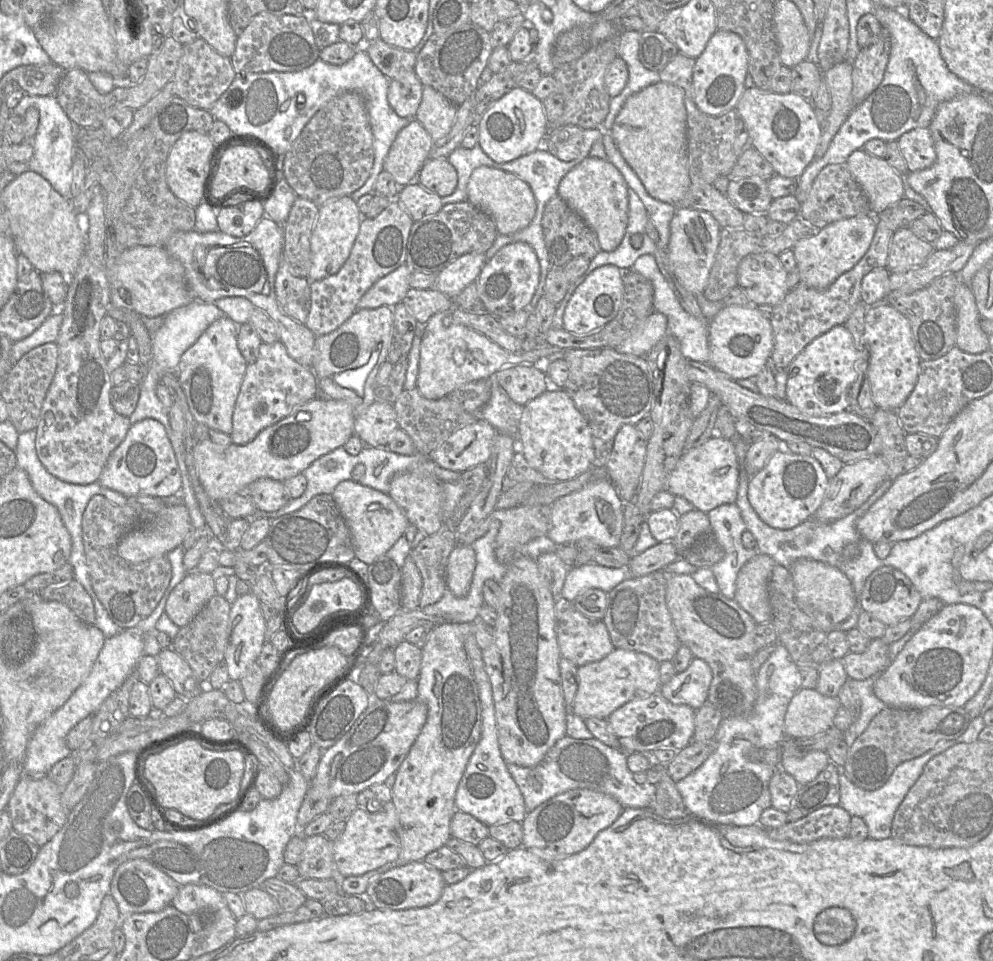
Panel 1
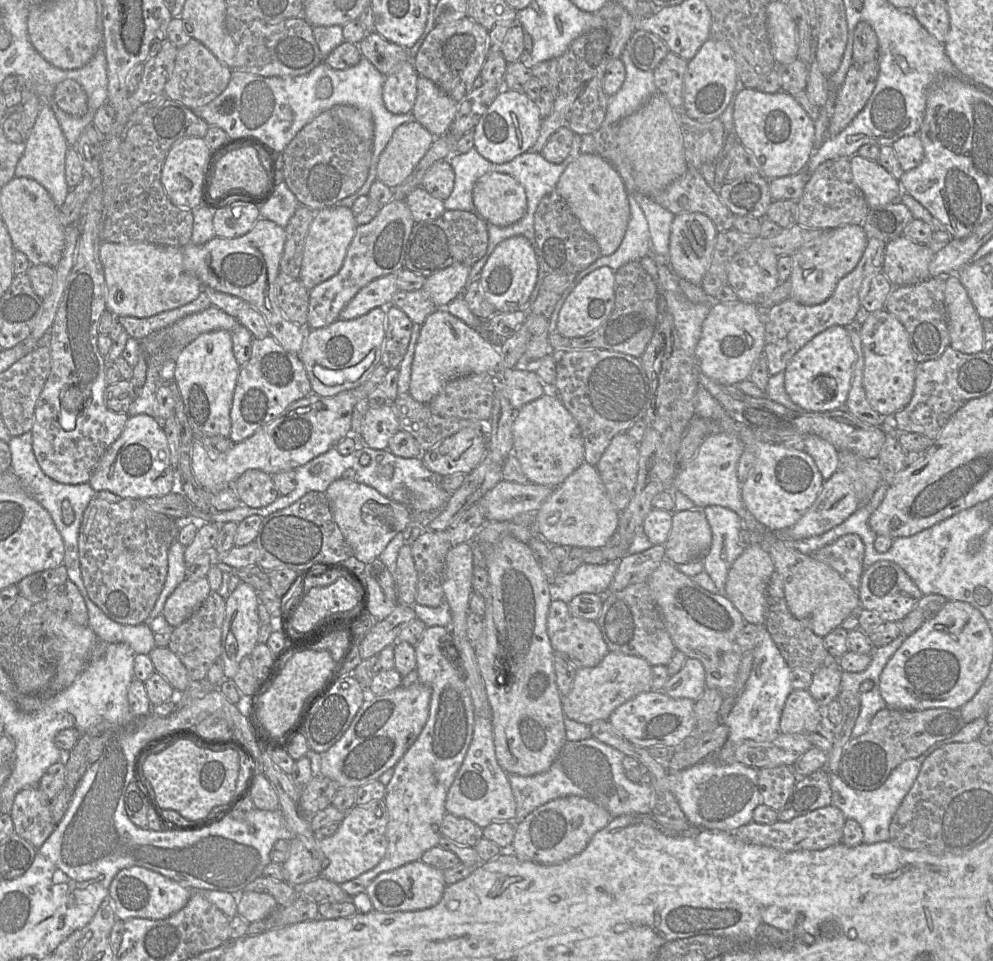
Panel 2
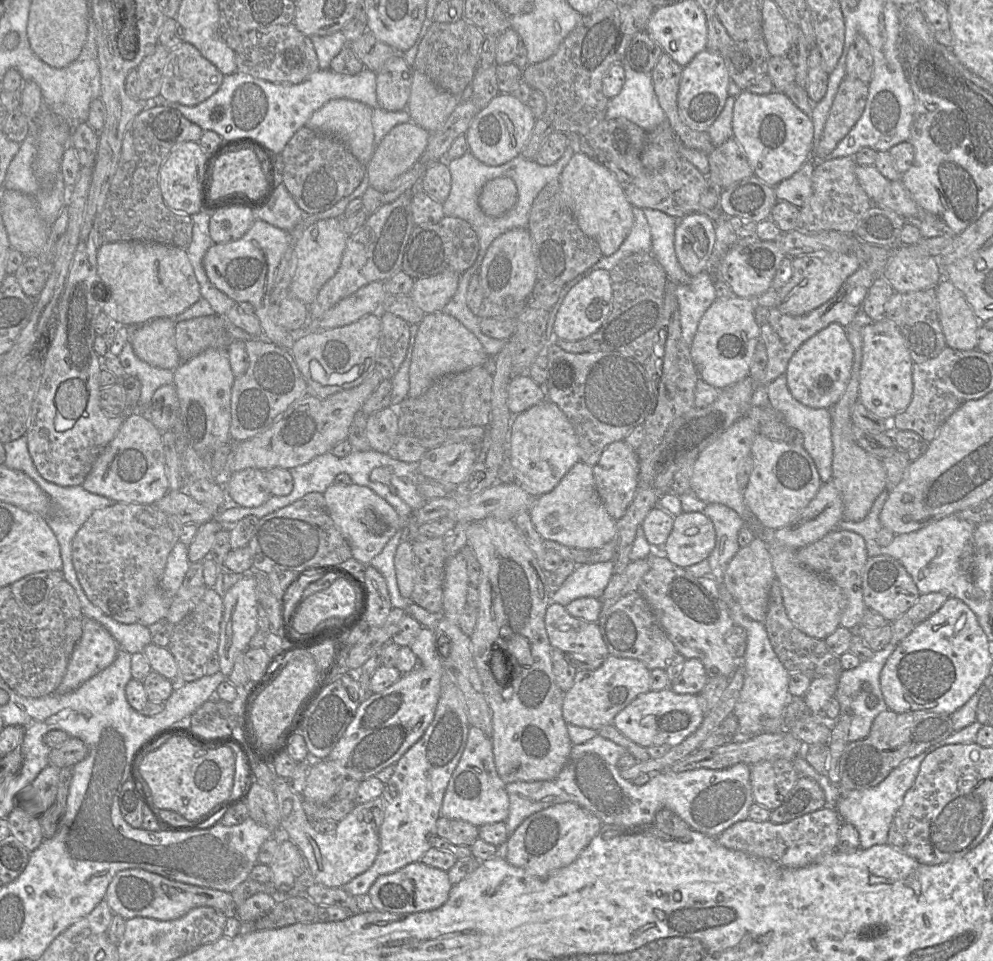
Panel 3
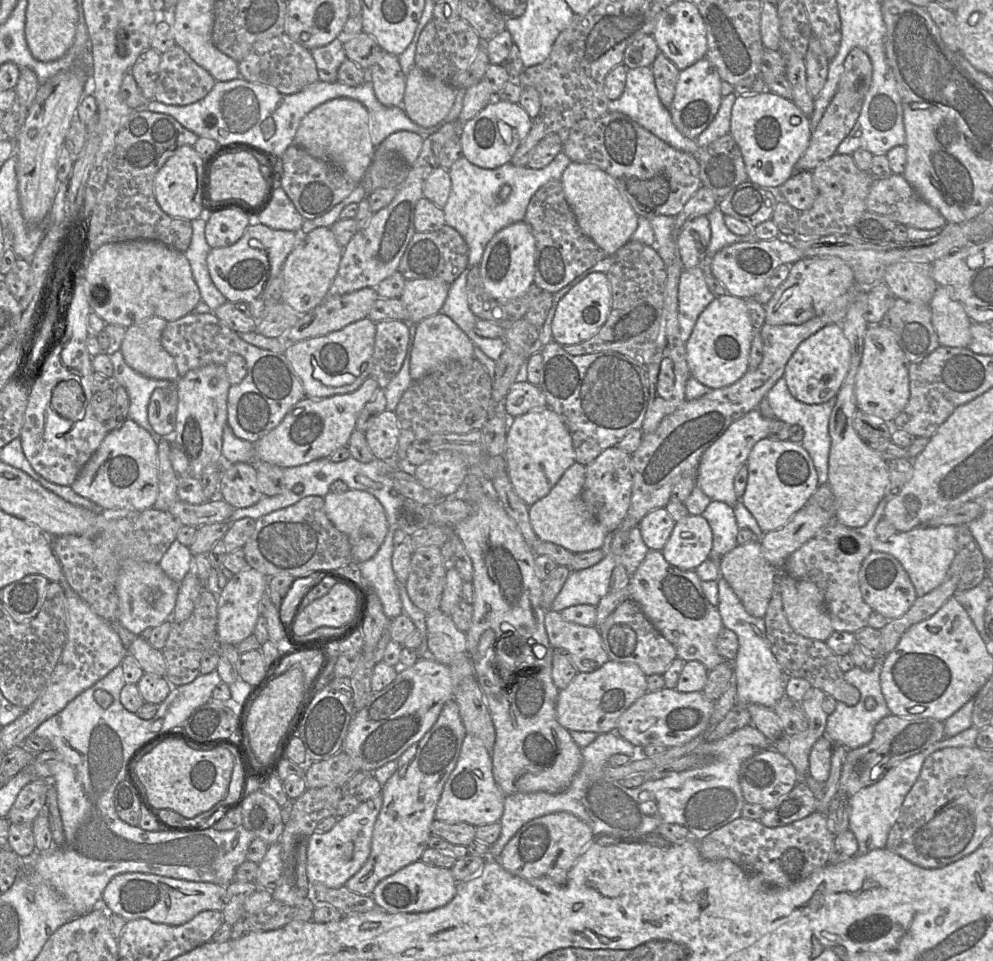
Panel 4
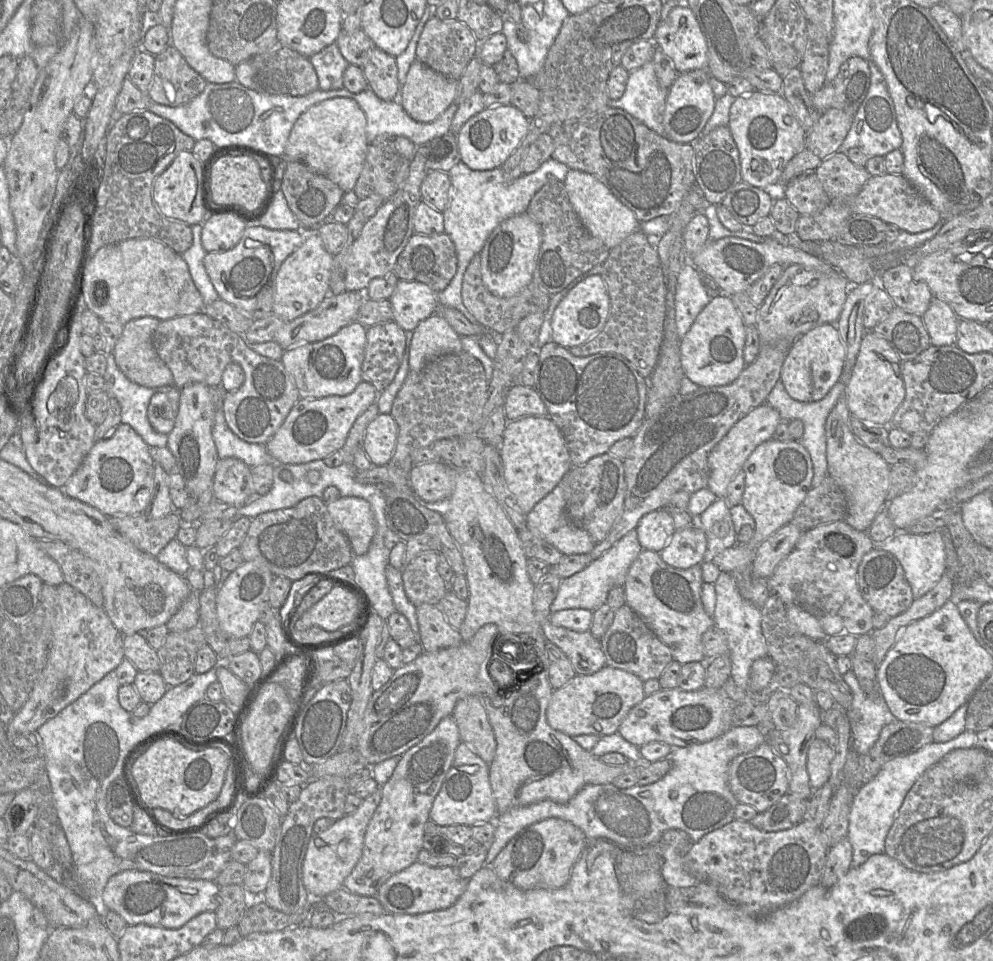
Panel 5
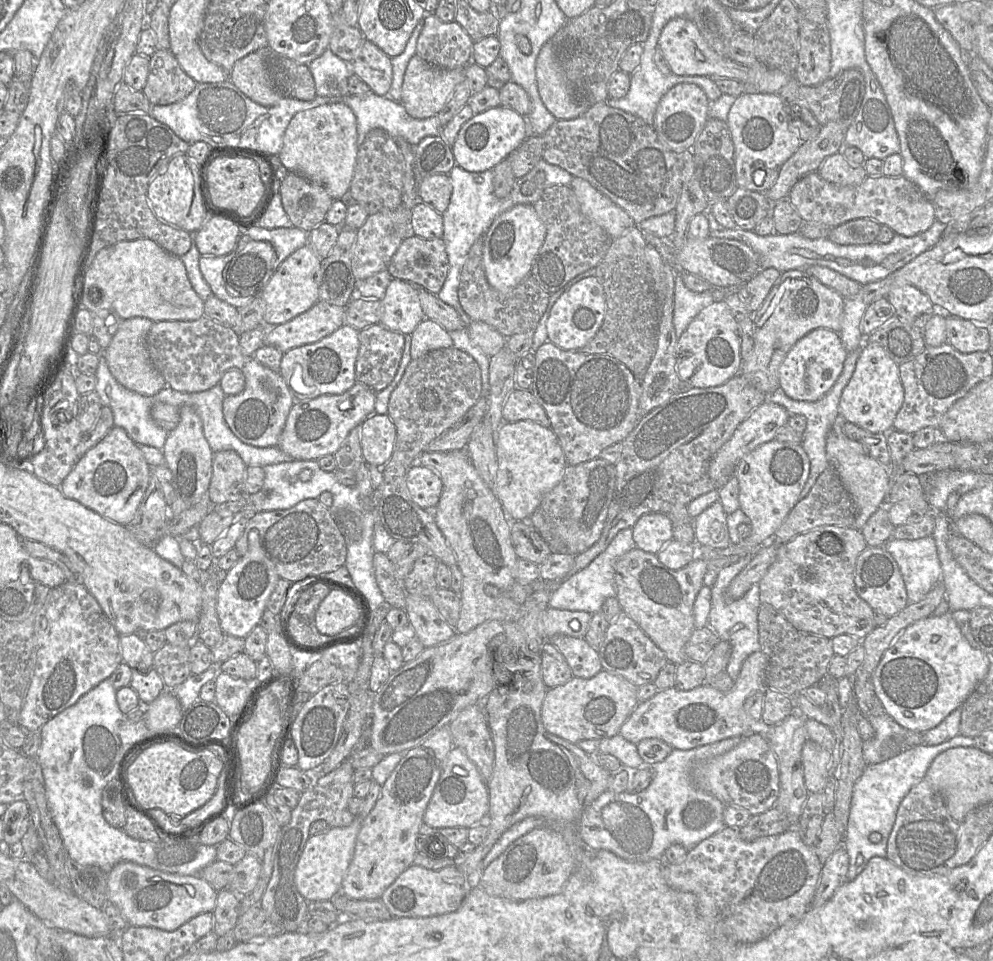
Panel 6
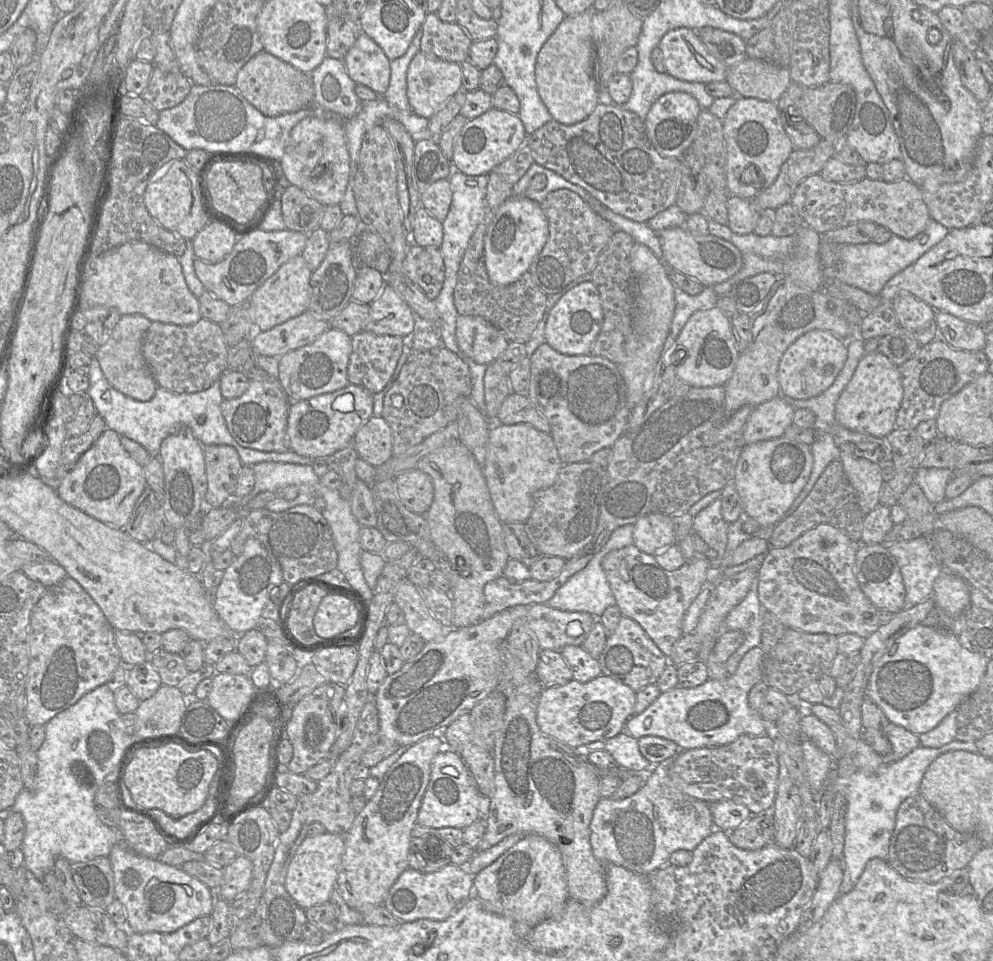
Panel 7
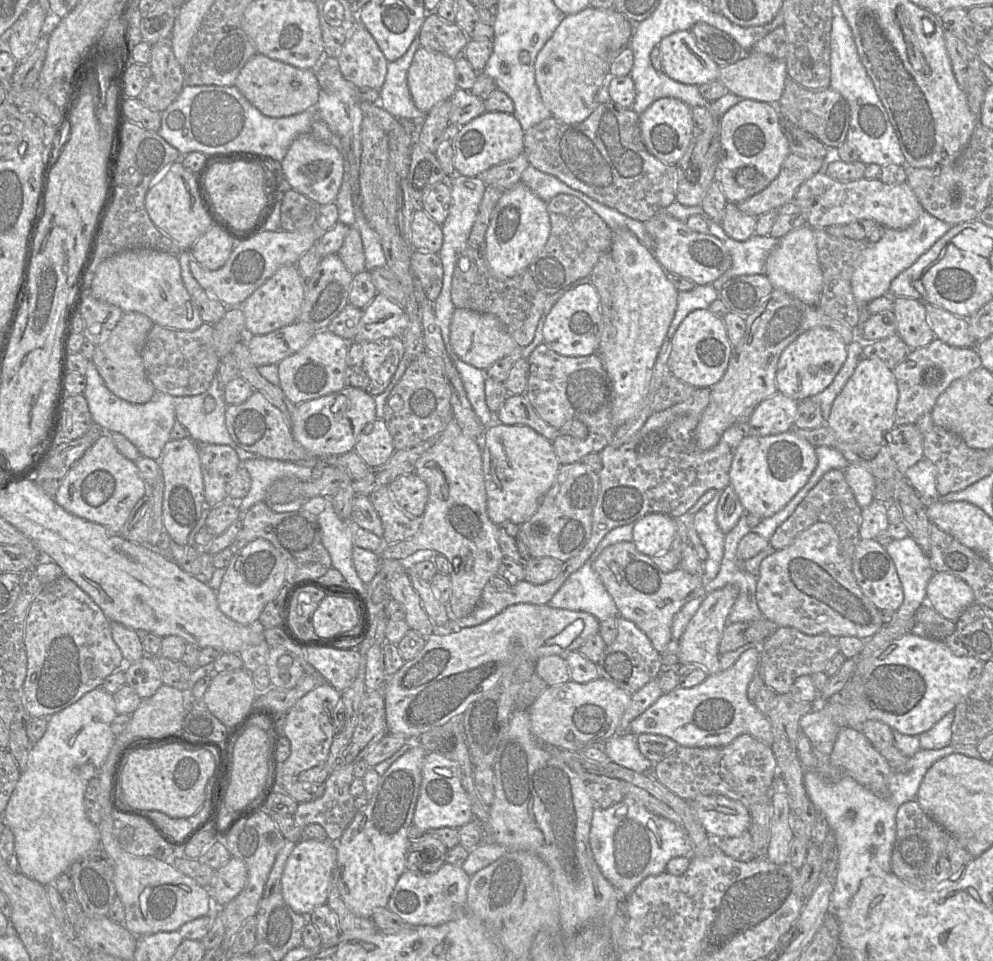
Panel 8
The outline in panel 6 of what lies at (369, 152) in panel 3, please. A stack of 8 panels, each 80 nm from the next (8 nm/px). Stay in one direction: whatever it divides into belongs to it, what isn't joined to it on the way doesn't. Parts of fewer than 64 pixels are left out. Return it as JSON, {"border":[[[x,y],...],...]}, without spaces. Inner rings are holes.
{"border":[[[344,102],[324,104],[297,113],[289,123],[278,155],[281,164],[323,186],[333,200],[349,192],[359,145],[357,120]]]}

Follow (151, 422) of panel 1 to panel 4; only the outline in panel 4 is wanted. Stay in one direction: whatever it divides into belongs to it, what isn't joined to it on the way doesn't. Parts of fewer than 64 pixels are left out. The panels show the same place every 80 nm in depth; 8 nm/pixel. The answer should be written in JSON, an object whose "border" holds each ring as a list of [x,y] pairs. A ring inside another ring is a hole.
{"border":[[[127,419],[120,428],[107,433],[71,487],[74,492],[96,503],[102,509],[144,510],[153,507],[158,496],[158,442],[135,421]]]}

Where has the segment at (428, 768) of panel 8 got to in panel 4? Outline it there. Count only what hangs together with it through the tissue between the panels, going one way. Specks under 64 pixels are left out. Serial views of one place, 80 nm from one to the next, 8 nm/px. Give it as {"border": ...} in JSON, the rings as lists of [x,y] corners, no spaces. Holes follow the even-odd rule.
{"border":[[[466,734],[459,759],[437,803],[435,819],[448,824],[465,822],[474,827],[496,823],[503,815],[505,798],[493,776],[492,753],[477,738]]]}

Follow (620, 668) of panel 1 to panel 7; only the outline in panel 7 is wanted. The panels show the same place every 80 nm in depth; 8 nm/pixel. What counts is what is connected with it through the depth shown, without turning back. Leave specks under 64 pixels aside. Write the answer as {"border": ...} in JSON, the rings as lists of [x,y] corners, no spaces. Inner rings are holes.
{"border":[[[603,674],[585,683],[571,679],[562,686],[543,688],[538,700],[536,721],[542,733],[575,749],[591,742],[606,741],[621,733],[626,721],[633,715],[635,703],[636,692],[629,686]]]}

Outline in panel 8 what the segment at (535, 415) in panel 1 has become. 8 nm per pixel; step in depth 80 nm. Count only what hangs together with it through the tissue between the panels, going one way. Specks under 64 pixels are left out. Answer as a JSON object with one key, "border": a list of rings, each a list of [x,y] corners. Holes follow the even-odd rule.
{"border":[[[527,425],[486,427],[481,456],[487,514],[498,526],[504,522],[519,526],[531,518],[553,486],[561,466],[553,443]]]}

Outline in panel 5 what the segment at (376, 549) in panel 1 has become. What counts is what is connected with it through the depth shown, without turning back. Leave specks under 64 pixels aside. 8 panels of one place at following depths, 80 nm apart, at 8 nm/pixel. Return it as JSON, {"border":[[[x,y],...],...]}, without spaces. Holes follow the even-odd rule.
{"border":[[[340,496],[325,503],[334,523],[348,538],[353,555],[365,554],[376,532],[369,502],[359,497]]]}

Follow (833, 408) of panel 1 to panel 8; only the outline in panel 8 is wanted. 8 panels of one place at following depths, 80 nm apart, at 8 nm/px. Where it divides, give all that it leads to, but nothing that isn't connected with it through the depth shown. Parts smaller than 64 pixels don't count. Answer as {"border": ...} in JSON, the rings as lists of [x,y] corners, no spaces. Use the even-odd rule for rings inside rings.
{"border":[[[814,327],[787,345],[777,362],[777,392],[797,401],[814,396],[830,385],[847,358],[847,344],[832,329]]]}

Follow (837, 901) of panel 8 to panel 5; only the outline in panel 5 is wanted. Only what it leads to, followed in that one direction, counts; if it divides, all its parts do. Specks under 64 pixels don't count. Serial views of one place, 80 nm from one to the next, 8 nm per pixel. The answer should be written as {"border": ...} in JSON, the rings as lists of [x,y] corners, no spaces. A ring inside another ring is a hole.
{"border":[[[964,731],[944,743],[931,742],[908,756],[889,761],[872,780],[859,788],[852,801],[847,833],[853,848],[851,867],[861,866],[873,854],[885,853],[887,834],[907,793],[928,768],[938,763],[947,753],[955,749],[973,748],[976,744],[977,733],[973,731]]]}

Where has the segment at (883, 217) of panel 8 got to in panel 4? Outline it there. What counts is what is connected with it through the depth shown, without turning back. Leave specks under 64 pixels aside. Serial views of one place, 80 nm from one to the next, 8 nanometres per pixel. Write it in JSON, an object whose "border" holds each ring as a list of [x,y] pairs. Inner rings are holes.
{"border":[[[812,171],[794,173],[780,186],[780,193],[785,202],[799,212],[810,209],[817,197]],[[892,173],[887,178],[874,178],[866,199],[866,209],[866,211],[887,216],[897,224],[918,229],[943,228],[947,223],[945,218],[907,182],[903,174]]]}

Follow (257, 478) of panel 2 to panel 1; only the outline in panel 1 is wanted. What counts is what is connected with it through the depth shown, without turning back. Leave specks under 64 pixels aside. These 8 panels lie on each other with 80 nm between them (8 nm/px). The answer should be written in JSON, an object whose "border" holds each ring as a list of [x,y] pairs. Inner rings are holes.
{"border":[[[259,478],[253,481],[244,493],[251,498],[257,510],[267,512],[279,510],[291,499],[283,482],[271,478]]]}

